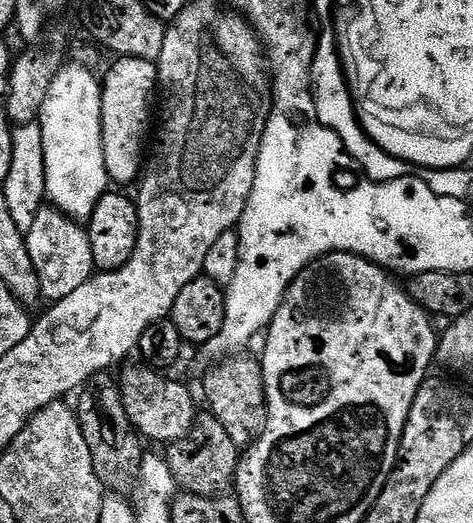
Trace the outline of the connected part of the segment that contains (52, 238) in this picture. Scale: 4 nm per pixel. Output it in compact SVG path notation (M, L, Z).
M49 209L38 215L35 223L26 232L27 250L30 253L34 269L40 279L41 296L49 303L71 295L73 291L93 277L97 271L94 245L86 232L69 233L65 224L56 221L54 210Z

